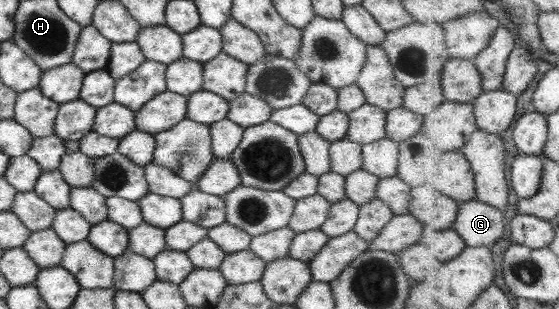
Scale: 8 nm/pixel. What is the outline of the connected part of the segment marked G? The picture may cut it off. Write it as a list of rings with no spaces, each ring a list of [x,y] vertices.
[[[476,198],[460,205],[460,211],[452,226],[472,247],[495,244],[503,232],[503,210]]]

